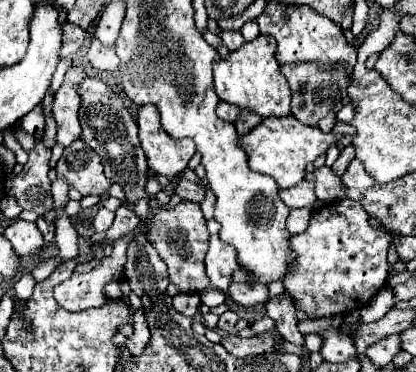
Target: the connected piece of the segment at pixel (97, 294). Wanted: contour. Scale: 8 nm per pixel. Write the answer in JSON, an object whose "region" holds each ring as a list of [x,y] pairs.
{"region":[[[125,235],[121,239],[117,239],[113,243],[113,253],[111,257],[105,257],[93,271],[85,273],[85,275],[71,275],[67,281],[63,281],[61,285],[55,287],[55,299],[59,301],[61,307],[65,307],[67,311],[85,311],[89,307],[101,307],[107,301],[107,295],[103,293],[103,287],[113,281],[115,275],[121,275],[125,269],[125,251],[129,241],[133,239],[133,235]]]}

